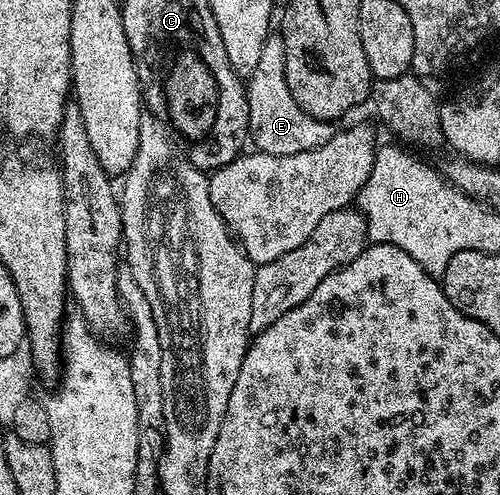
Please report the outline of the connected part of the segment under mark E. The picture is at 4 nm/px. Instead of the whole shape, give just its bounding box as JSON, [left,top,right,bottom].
[246,35,333,155]

